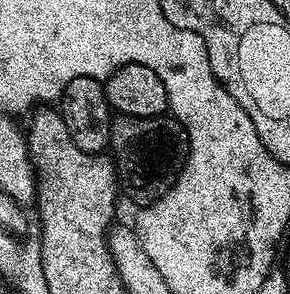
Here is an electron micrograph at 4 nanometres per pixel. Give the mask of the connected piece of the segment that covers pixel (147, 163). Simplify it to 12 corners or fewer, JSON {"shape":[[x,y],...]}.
{"shape":[[172,116],[111,121],[109,149],[127,191],[165,191],[186,157]]}

